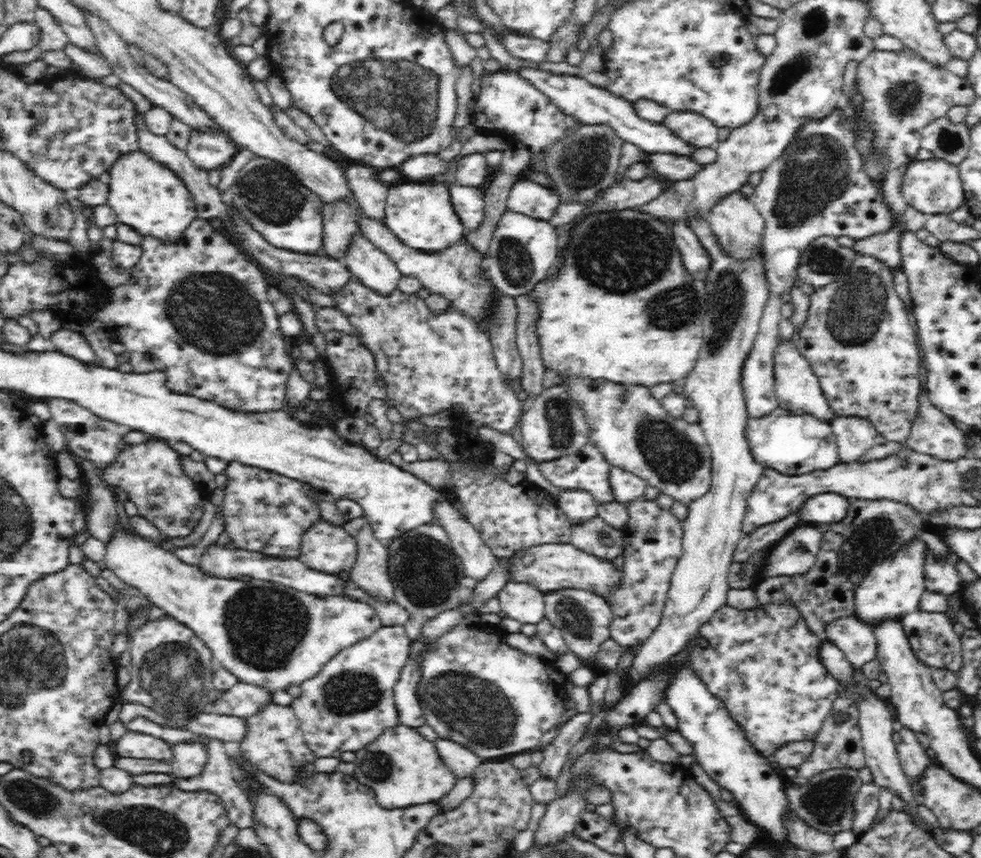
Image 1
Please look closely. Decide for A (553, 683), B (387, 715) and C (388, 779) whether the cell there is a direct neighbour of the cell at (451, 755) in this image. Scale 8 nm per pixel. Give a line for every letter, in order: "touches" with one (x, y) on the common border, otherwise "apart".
A: touches (463, 744)
B: apart
C: touches (443, 761)

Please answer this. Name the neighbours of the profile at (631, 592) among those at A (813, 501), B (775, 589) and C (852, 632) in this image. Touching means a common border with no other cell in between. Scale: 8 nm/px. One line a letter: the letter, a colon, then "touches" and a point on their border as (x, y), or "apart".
A: apart
B: apart
C: apart

